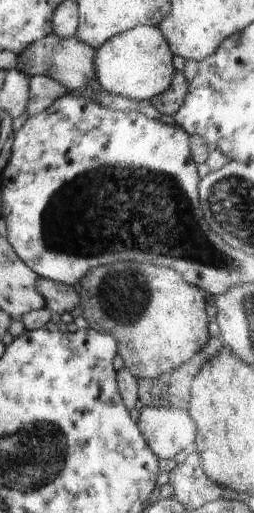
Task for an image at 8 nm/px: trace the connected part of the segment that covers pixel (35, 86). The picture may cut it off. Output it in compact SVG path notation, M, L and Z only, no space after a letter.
M42 75L29 78L29 86L29 101L26 107L29 116L46 111L58 98L72 93L67 91L58 80Z

